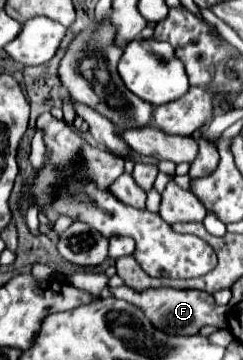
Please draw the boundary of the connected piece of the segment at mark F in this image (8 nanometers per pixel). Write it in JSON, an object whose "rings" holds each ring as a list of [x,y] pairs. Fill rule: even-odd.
{"rings":[[[118,287],[118,289],[110,289],[114,297],[124,299],[132,305],[136,305],[138,309],[142,309],[142,313],[150,319],[150,323],[166,333],[166,335],[198,335],[202,327],[206,325],[218,325],[220,317],[222,317],[222,327],[226,327],[226,307],[216,305],[214,297],[204,293],[204,291],[194,291],[194,289],[172,289],[172,287],[160,287],[160,289],[146,289],[146,291],[136,291],[132,287]]]}

